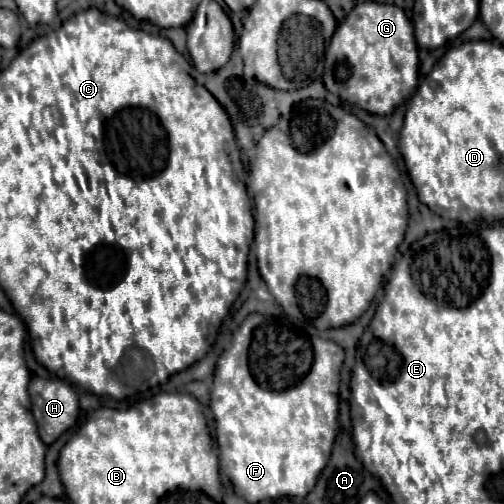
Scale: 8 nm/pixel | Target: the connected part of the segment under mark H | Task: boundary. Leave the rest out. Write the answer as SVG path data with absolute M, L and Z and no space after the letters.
M34 376L29 385L32 413L44 444L52 444L78 418L78 396L59 378Z

